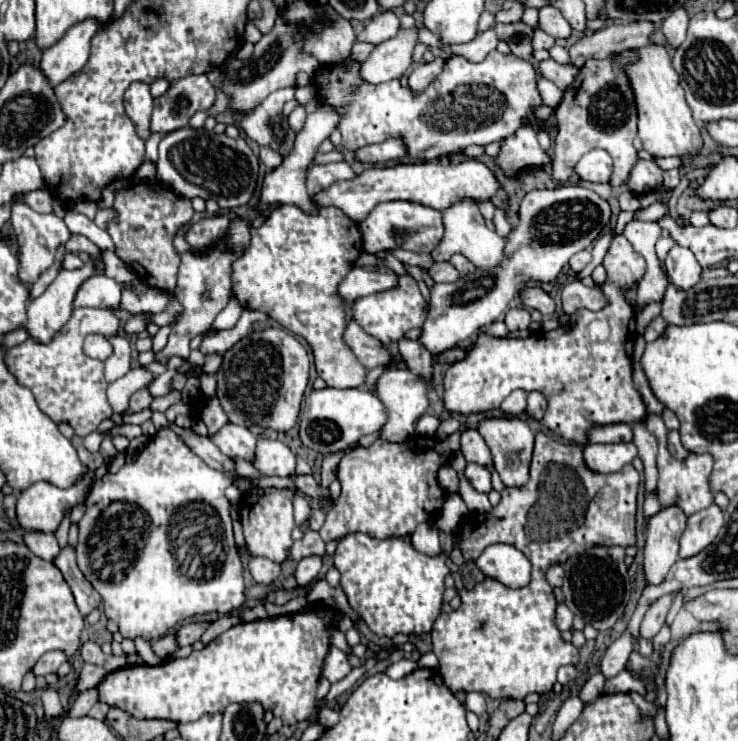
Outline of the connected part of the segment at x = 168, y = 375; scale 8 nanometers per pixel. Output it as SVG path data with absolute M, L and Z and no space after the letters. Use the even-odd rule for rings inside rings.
M172 357L172 359L170 359L170 369L168 369L166 373L162 373L160 377L156 377L156 379L150 383L150 391L152 391L154 397L160 397L160 395L166 395L166 393L172 391L172 379L176 377L180 365L182 365L182 359Z

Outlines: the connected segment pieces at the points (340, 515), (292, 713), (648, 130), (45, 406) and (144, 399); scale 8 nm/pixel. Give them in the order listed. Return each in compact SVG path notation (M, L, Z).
M454 431L446 439L432 437L432 445L420 445L416 439L390 443L378 437L372 445L346 453L336 473L342 495L328 509L320 537L328 543L348 533L366 533L376 539L412 535L420 523L438 517L446 493L438 485L436 473L458 449L460 431Z
M314 607L292 615L238 623L204 645L202 651L192 651L192 655L186 659L172 659L156 667L140 665L134 669L118 669L108 673L98 685L100 701L120 707L132 713L136 719L168 719L176 723L196 721L208 713L222 713L230 703L260 703L264 711L272 711L274 717L284 721L284 725L308 721L314 717L316 689L322 677L324 659L330 651L334 625L336 615L332 615L330 621L324 621L318 617Z
M648 45L638 49L640 59L634 65L624 67L638 107L638 135L644 143L644 149L656 157L694 157L702 149L700 127L692 119L692 111L686 105L684 91L680 91L678 75L672 67L670 51L662 45Z
M78 307L74 309L70 321L48 343L38 343L28 337L24 343L8 349L4 353L4 361L16 381L34 393L38 407L52 421L66 421L74 427L78 437L86 437L88 433L96 431L100 421L112 417L112 407L106 399L108 381L104 379L104 361L92 361L84 353L82 345L90 333L112 337L118 333L118 329L120 321L114 311Z
M148 385L142 387L140 391L136 391L136 393L132 395L132 399L130 399L130 407L128 407L128 413L138 413L138 411L142 411L142 409L148 409L150 403L152 403L152 399L154 399L154 397L150 395Z

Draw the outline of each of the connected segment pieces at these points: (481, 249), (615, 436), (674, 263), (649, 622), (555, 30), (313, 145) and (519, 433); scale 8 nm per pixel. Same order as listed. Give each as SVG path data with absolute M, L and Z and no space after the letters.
M464 199L464 203L454 203L452 207L448 207L448 211L442 211L442 215L444 215L446 233L444 233L442 243L432 251L434 261L448 261L454 253L462 253L478 269L494 269L494 267L498 267L502 263L506 239L498 237L492 229L486 227L484 217L480 215L476 203L468 203L468 199Z
M626 423L592 427L588 431L588 441L590 443L624 443L624 441L632 441L632 427L626 425Z
M674 245L670 249L670 253L666 257L666 271L670 275L672 285L678 291L692 289L700 281L700 275L702 275L702 267L696 261L694 253L680 245Z
M680 589L680 591L674 591L674 593L668 593L668 595L660 597L658 601L654 601L654 603L650 605L650 609L648 609L646 615L644 615L642 627L640 627L640 635L642 635L642 637L654 637L654 635L662 629L664 619L666 619L666 613L668 613L672 601L674 601L680 593L682 593L682 589Z
M542 7L540 9L540 23L538 27L542 31L546 31L552 37L564 37L568 39L572 35L572 27L570 23L564 19L564 15L560 11L556 11L556 7Z
M318 107L314 113L308 115L302 131L298 133L296 137L296 143L294 143L294 149L292 149L292 155L288 155L282 165L278 165L270 175L264 177L264 183L262 183L262 189L260 189L260 203L258 203L258 209L260 211L266 211L270 205L298 205L298 207L304 207L304 211L316 211L314 205L310 203L308 199L308 193L306 193L306 173L310 169L310 163L316 155L316 149L318 145L330 137L330 133L336 129L336 123L340 121L340 115L336 115L336 111L332 111L330 107Z
M518 417L486 419L480 423L478 431L492 451L494 469L498 471L504 485L506 487L524 487L528 481L528 467L530 467L530 457L532 457L532 447L534 447L534 433L526 425L526 421L522 421Z

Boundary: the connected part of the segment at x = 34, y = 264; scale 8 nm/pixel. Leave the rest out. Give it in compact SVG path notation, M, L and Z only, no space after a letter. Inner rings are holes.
M14 199L14 203L10 205L10 223L14 227L16 233L16 243L20 249L20 279L24 279L24 283L34 285L38 281L38 277L54 263L54 255L56 249L60 245L64 245L70 239L70 231L66 227L66 223L62 219L56 219L56 215L42 215L32 211L26 203L22 203L22 199Z

